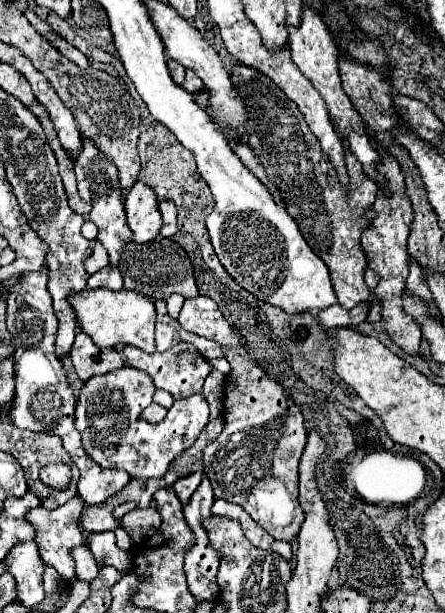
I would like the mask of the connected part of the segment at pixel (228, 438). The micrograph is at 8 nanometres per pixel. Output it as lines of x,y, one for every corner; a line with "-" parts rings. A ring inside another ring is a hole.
207,296
185,300
179,324
187,332
195,332
219,344
231,364
231,372
225,378
223,398
225,426
221,434
203,448
203,466
215,498
239,504
273,538
293,542
303,524
303,510
297,500
297,482
299,458
307,444
307,432
299,408
285,398
283,386
267,378
267,374
257,366
245,350
245,340
233,330
215,300

